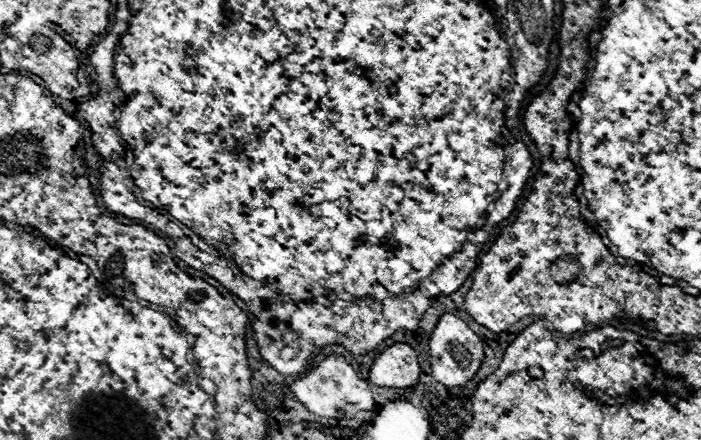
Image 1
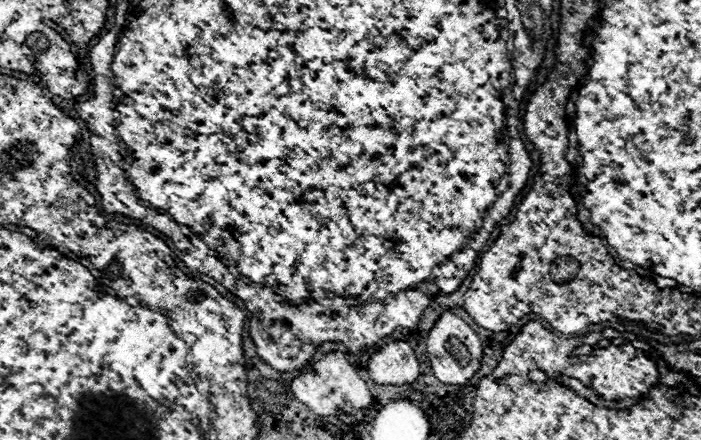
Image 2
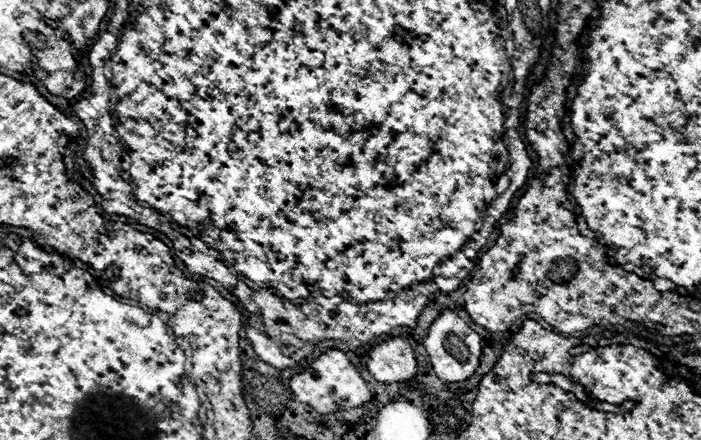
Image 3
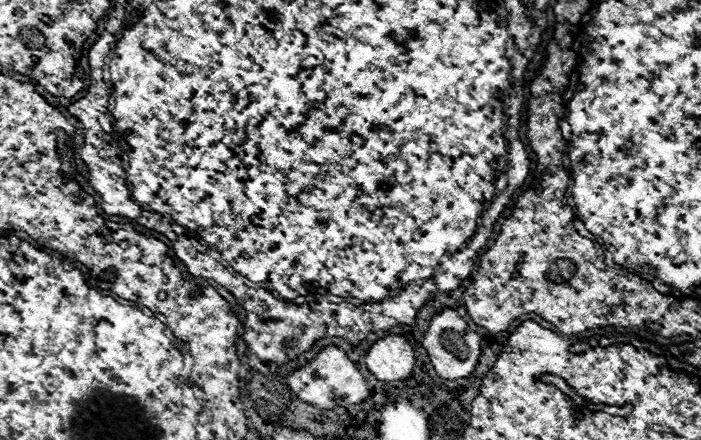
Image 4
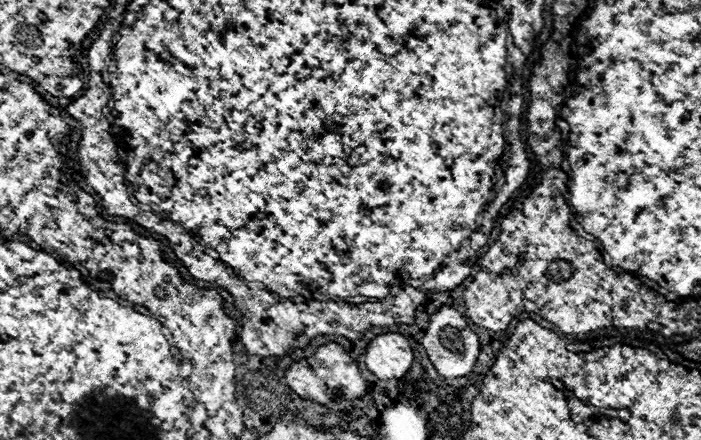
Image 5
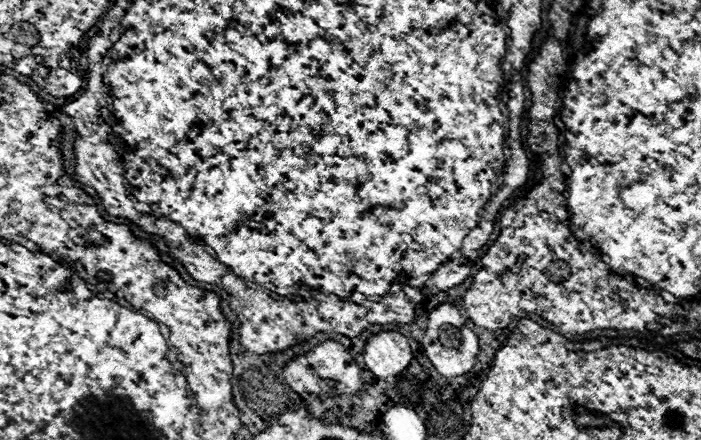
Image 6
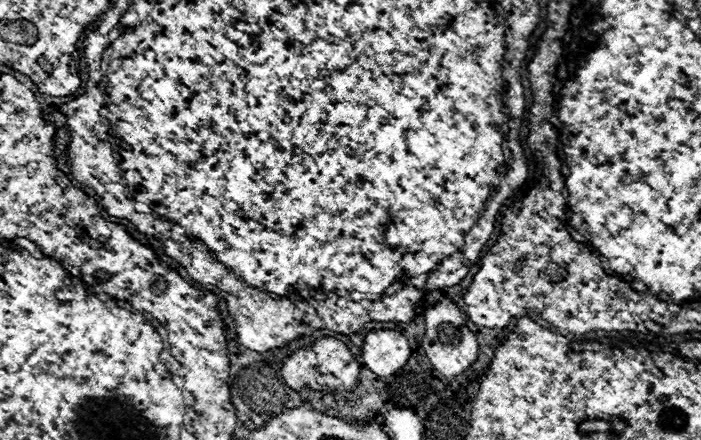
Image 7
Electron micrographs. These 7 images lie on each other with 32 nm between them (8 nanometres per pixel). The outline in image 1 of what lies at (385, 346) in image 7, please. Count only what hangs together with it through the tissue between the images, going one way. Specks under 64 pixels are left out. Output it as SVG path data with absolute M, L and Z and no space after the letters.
M394 342L376 354L370 366L370 380L378 386L404 388L414 386L420 378L420 366L416 360L416 352L404 344Z

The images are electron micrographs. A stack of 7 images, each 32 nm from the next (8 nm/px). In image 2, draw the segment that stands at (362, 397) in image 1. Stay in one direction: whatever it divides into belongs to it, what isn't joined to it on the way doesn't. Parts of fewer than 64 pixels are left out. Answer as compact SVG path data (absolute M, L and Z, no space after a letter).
M328 352L324 358L320 358L312 370L296 376L290 382L290 388L294 396L306 404L312 412L320 416L332 416L340 412L354 412L358 408L366 408L372 404L372 394L368 384L358 376L356 368L346 360L342 352Z

